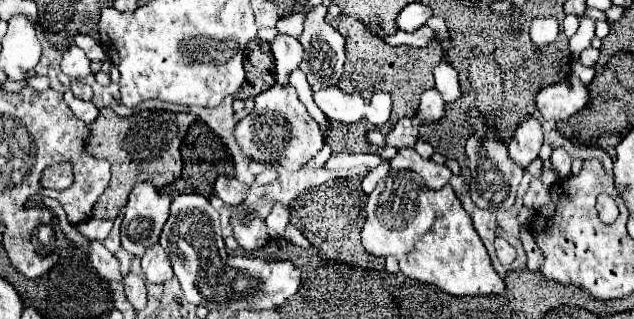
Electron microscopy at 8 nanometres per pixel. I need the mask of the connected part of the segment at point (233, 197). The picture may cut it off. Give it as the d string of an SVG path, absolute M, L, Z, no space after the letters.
M221 175L215 182L215 192L225 204L241 204L249 194L249 186L237 178Z

